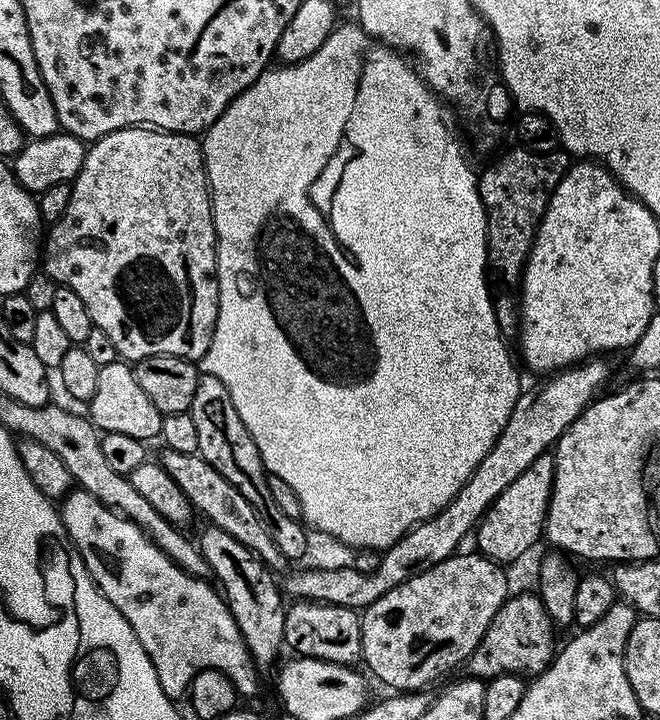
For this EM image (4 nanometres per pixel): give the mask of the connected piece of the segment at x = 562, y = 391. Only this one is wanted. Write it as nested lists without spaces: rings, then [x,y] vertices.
[[[589,358],[581,363],[573,364],[570,368],[549,375],[545,379],[548,381],[533,396],[528,396],[528,394],[521,395],[519,402],[514,406],[514,410],[506,422],[506,426],[502,430],[502,434],[494,442],[494,446],[488,451],[486,458],[482,458],[482,462],[478,462],[474,474],[464,483],[462,490],[458,490],[458,494],[454,494],[454,498],[438,515],[432,516],[428,520],[423,520],[421,524],[415,524],[413,528],[409,528],[404,537],[398,542],[391,544],[381,555],[380,565],[372,573],[360,573],[354,567],[340,570],[320,570],[301,567],[299,569],[300,572],[292,570],[287,573],[287,595],[289,597],[292,595],[292,598],[296,600],[311,600],[314,604],[333,604],[339,608],[363,610],[369,608],[374,602],[378,602],[378,598],[382,598],[382,594],[394,590],[394,586],[414,578],[434,566],[438,566],[438,562],[442,562],[446,558],[457,555],[459,548],[456,547],[467,536],[469,539],[470,533],[480,523],[487,508],[498,498],[498,494],[502,494],[502,490],[506,490],[506,486],[510,486],[510,482],[514,482],[514,478],[518,478],[518,474],[522,474],[522,470],[526,470],[526,466],[530,466],[530,462],[534,462],[534,458],[545,455],[555,445],[556,441],[560,439],[565,430],[582,414],[582,410],[587,408],[593,400],[597,399],[598,393],[601,391],[599,388],[608,380],[608,368],[602,361],[603,359],[600,358]]]

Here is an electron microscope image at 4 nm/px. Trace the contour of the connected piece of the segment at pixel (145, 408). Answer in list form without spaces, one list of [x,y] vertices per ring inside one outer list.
[[[120,358],[98,370],[98,387],[94,390],[94,398],[87,401],[87,417],[101,433],[130,434],[130,438],[145,442],[155,441],[159,437],[164,421],[158,406],[154,406],[146,390],[138,386],[133,365]]]

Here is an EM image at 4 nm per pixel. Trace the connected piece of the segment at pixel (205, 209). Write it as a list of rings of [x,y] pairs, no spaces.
[[[141,126],[123,128],[106,134],[87,149],[85,161],[76,178],[71,181],[72,193],[66,214],[47,229],[42,244],[42,270],[58,286],[66,286],[82,298],[92,323],[114,342],[117,357],[128,362],[145,360],[151,356],[181,356],[183,360],[199,361],[212,341],[218,318],[220,295],[216,281],[216,231],[212,217],[212,193],[208,191],[208,171],[204,169],[204,149],[195,135],[187,132],[162,132],[158,128]]]

